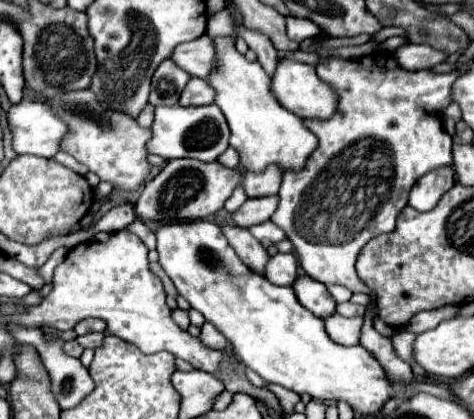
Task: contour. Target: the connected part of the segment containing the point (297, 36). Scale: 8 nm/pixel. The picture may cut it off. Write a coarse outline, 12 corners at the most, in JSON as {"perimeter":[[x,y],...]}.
{"perimeter":[[287,17],[287,35],[293,41],[315,39],[319,27],[307,19]]}

